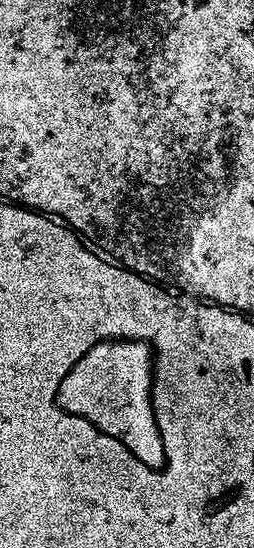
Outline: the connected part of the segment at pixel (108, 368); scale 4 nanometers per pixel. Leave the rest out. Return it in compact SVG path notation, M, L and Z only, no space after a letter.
M100 341L59 383L57 406L87 419L103 435L123 443L148 469L164 469L163 439L153 414L153 359L144 341Z

